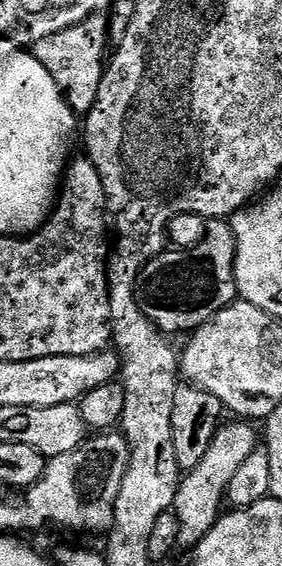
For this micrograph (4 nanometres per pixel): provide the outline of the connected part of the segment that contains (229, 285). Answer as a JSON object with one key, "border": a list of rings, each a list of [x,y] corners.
{"border":[[[215,218],[208,223],[205,238],[192,248],[164,250],[139,273],[139,305],[165,334],[190,334],[209,322],[239,296],[235,281],[235,235],[230,223]]]}

